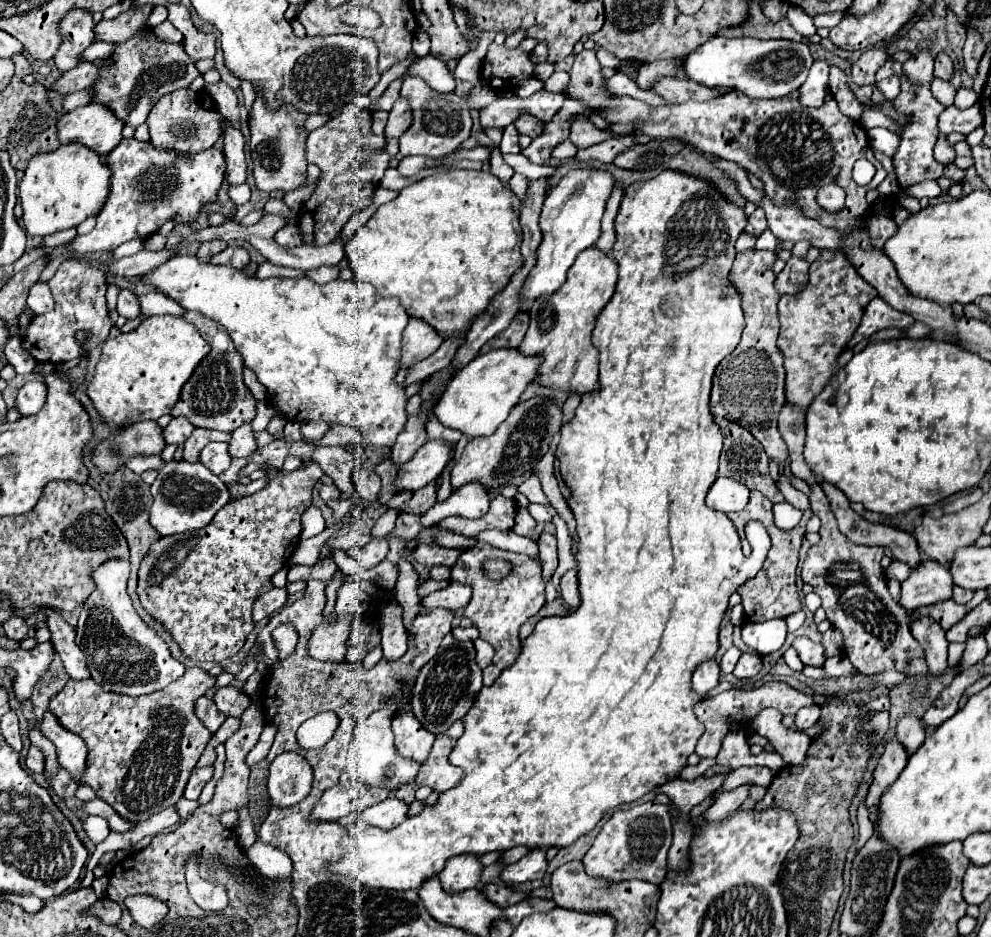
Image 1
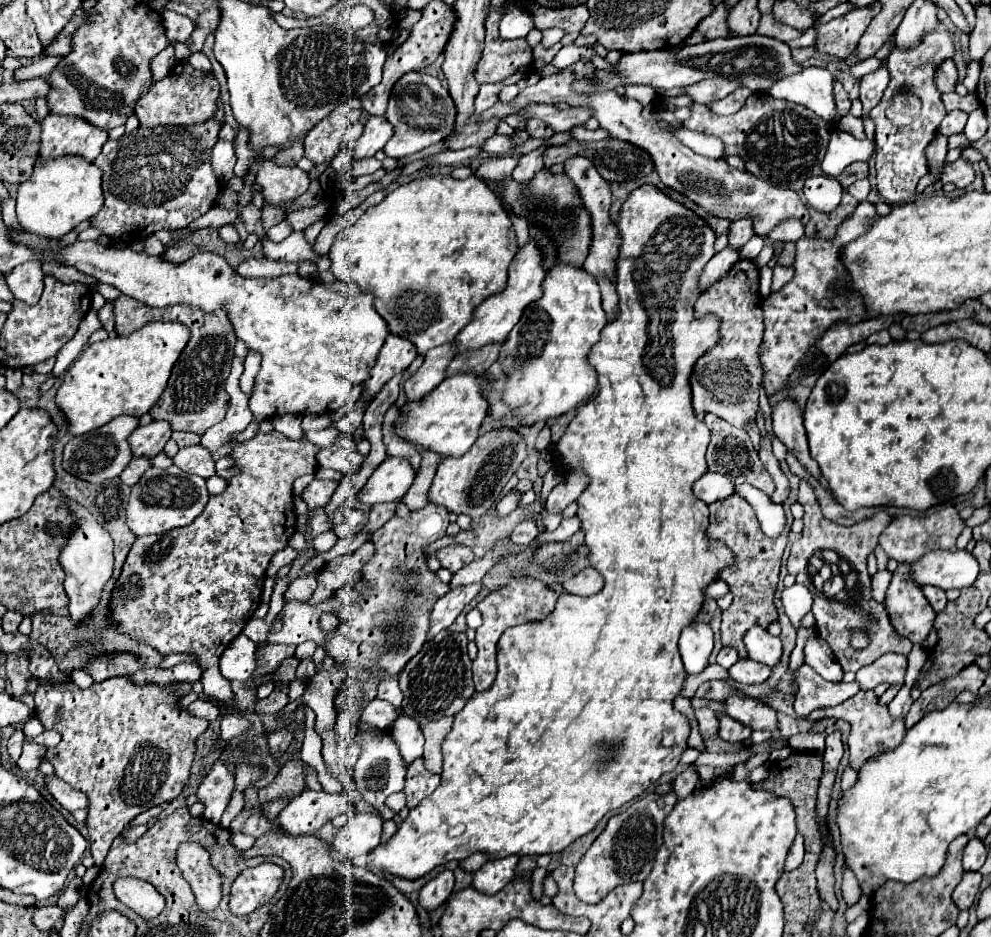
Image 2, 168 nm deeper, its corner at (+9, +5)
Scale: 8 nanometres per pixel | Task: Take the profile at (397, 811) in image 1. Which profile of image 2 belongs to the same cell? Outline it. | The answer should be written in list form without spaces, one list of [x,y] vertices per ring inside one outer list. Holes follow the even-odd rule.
[[[357,813],[347,823],[347,827],[335,835],[335,839],[331,841],[331,849],[343,853],[349,859],[369,855],[375,849],[375,845],[379,845],[381,825],[383,825],[381,817]]]

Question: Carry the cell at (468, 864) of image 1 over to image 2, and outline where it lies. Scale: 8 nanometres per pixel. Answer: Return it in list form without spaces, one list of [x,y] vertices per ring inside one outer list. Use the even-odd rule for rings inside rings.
[[[453,871],[439,873],[435,879],[425,883],[423,889],[419,891],[419,905],[425,907],[427,911],[437,909],[439,905],[443,905],[449,899],[449,895],[453,891],[453,883],[455,883]]]

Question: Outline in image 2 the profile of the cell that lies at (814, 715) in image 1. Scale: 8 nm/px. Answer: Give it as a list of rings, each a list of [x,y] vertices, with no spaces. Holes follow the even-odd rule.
[[[803,665],[797,671],[797,683],[799,683],[799,691],[795,695],[795,713],[799,717],[807,717],[813,709],[819,707],[839,705],[861,689],[857,681],[831,685],[829,681],[823,681],[823,677],[817,675],[809,665]]]

